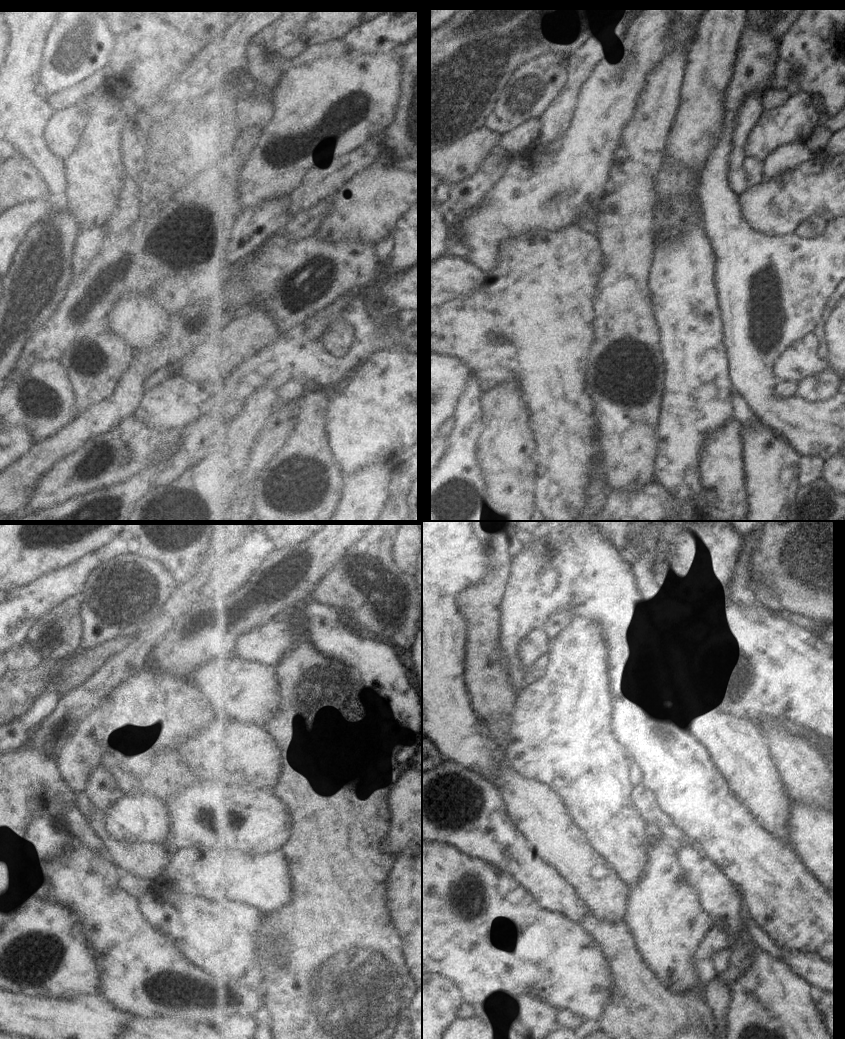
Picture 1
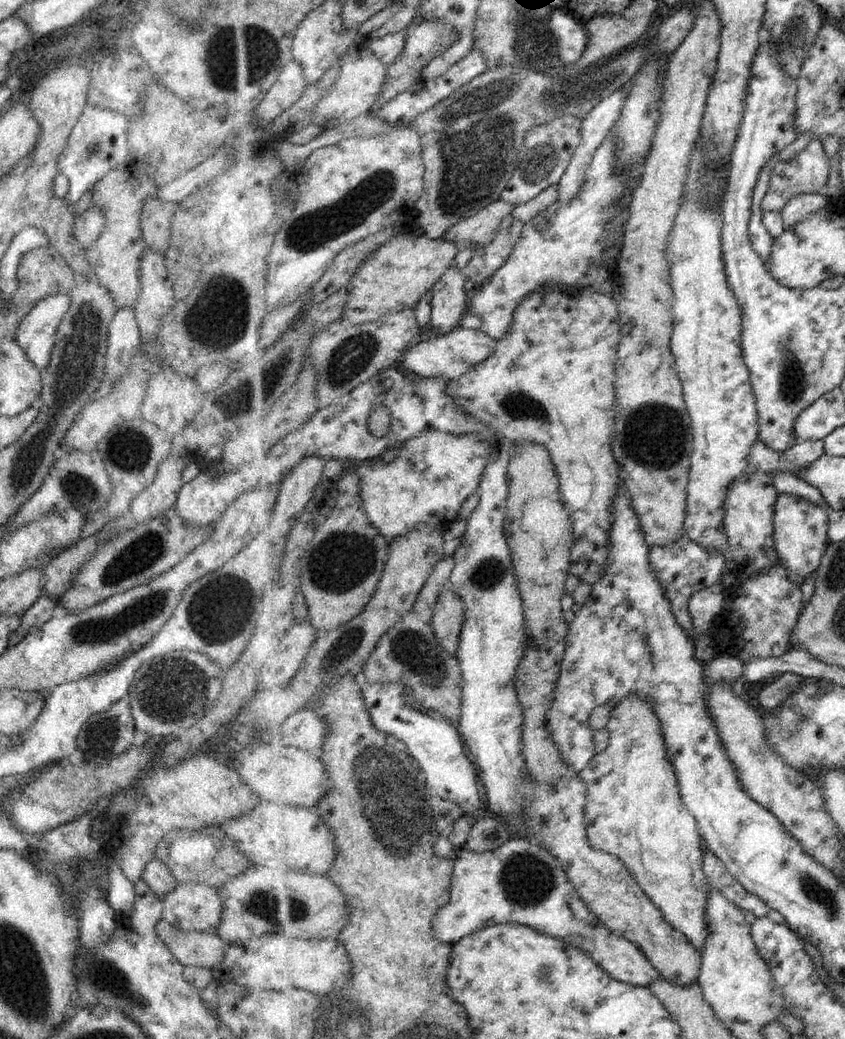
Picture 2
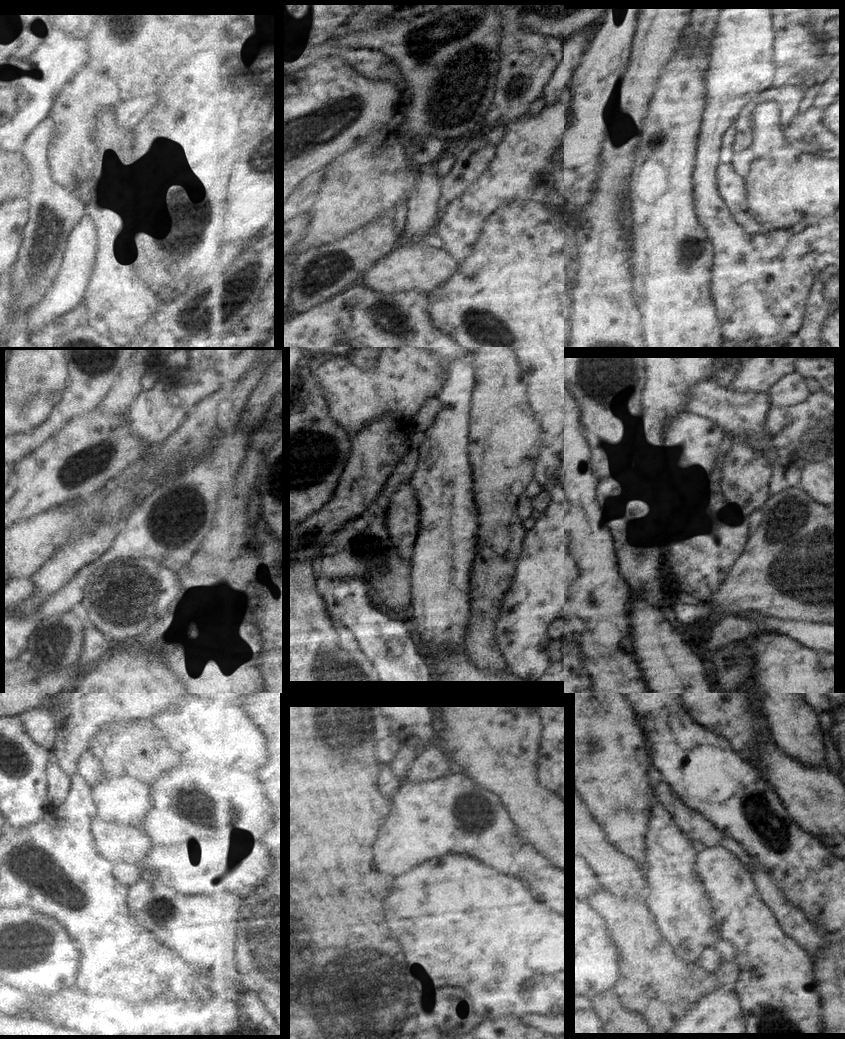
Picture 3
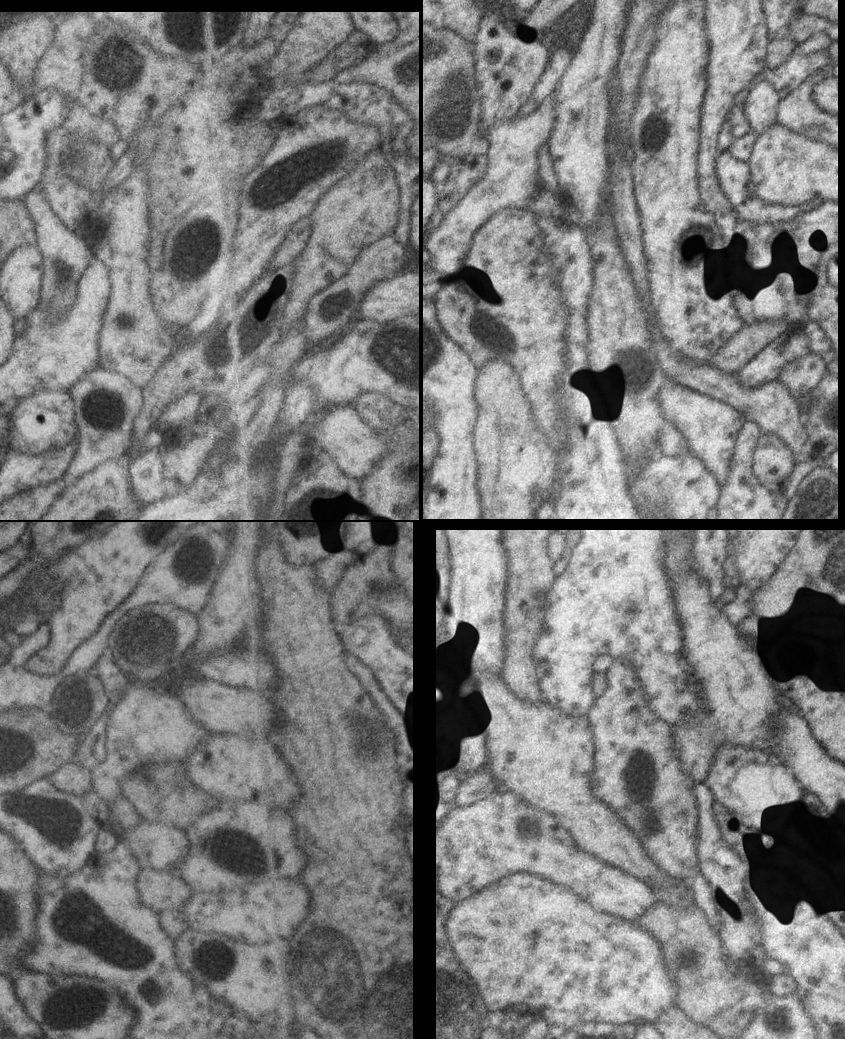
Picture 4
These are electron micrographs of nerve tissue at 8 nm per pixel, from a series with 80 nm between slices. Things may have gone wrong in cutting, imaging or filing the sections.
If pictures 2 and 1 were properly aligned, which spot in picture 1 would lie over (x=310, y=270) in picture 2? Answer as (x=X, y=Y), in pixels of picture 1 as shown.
(x=277, y=190)

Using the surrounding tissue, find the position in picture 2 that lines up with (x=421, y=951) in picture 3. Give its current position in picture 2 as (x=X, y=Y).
(x=481, y=1021)

